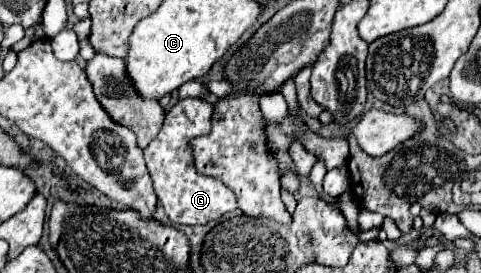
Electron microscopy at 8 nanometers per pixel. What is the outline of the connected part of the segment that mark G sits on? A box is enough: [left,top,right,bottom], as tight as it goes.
[144,99,238,227]

